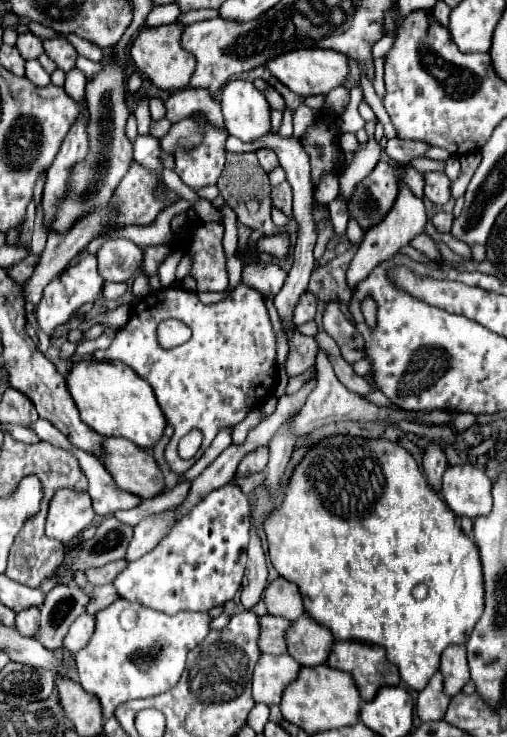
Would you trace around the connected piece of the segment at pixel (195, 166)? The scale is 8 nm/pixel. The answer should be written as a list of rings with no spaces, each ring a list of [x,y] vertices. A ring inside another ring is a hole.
[[[194,111],[190,119],[204,125],[204,135],[198,145],[174,151],[176,173],[192,189],[200,189],[204,185],[216,185],[226,159],[224,143],[228,139],[228,131],[214,127],[202,111]]]

